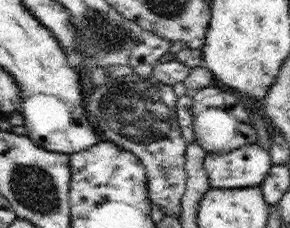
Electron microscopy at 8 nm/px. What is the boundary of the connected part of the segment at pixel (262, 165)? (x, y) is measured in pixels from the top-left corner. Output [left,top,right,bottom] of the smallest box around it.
[203,145,273,189]

